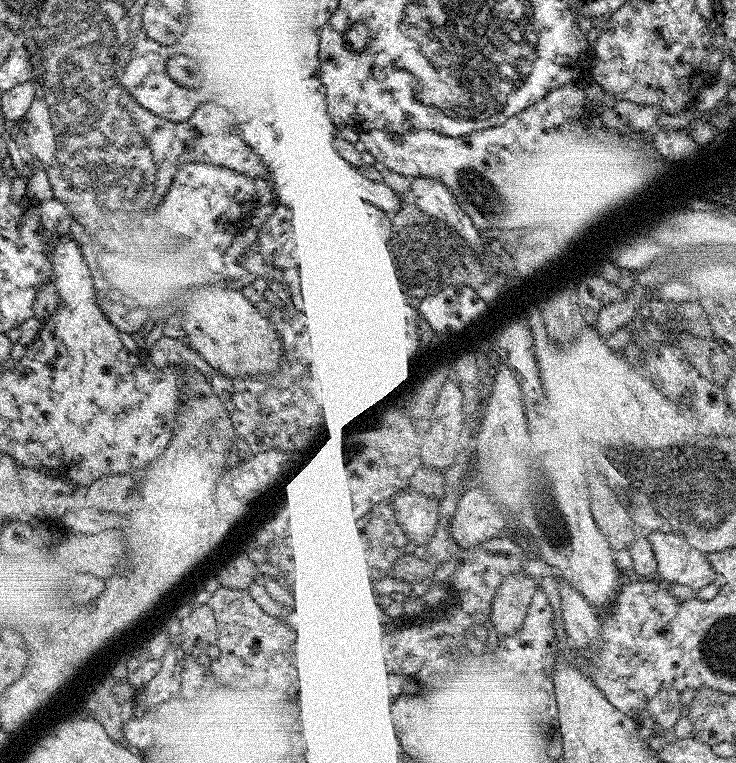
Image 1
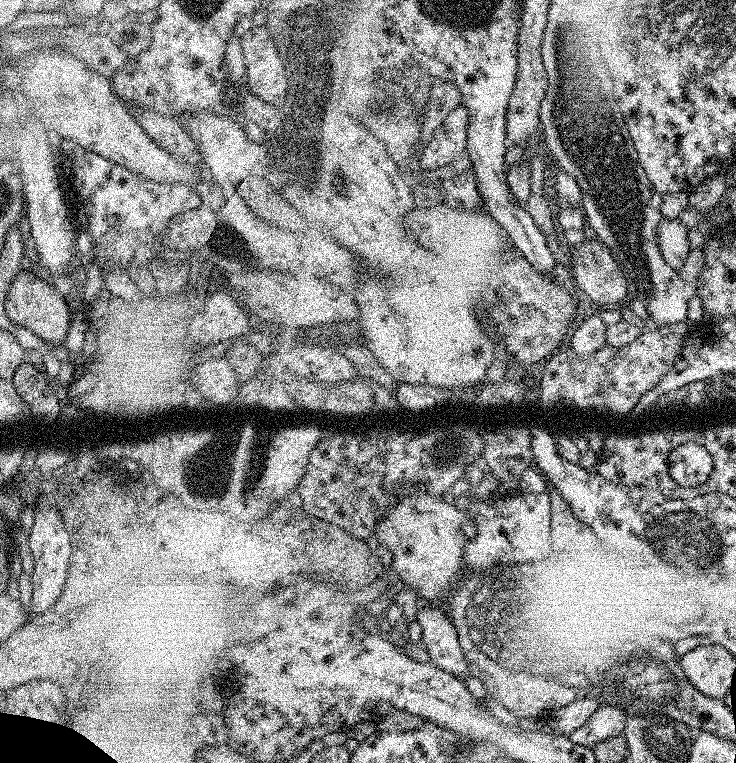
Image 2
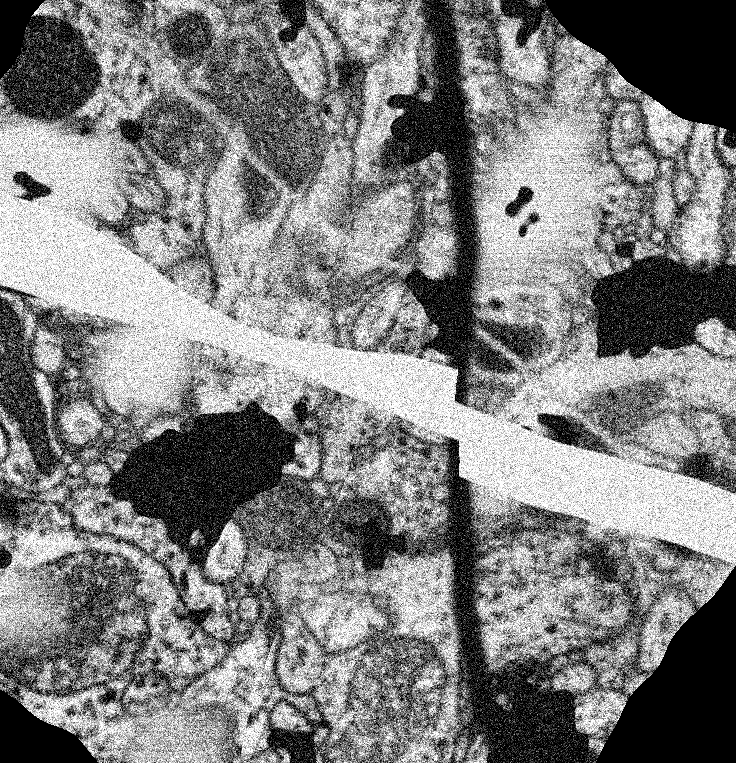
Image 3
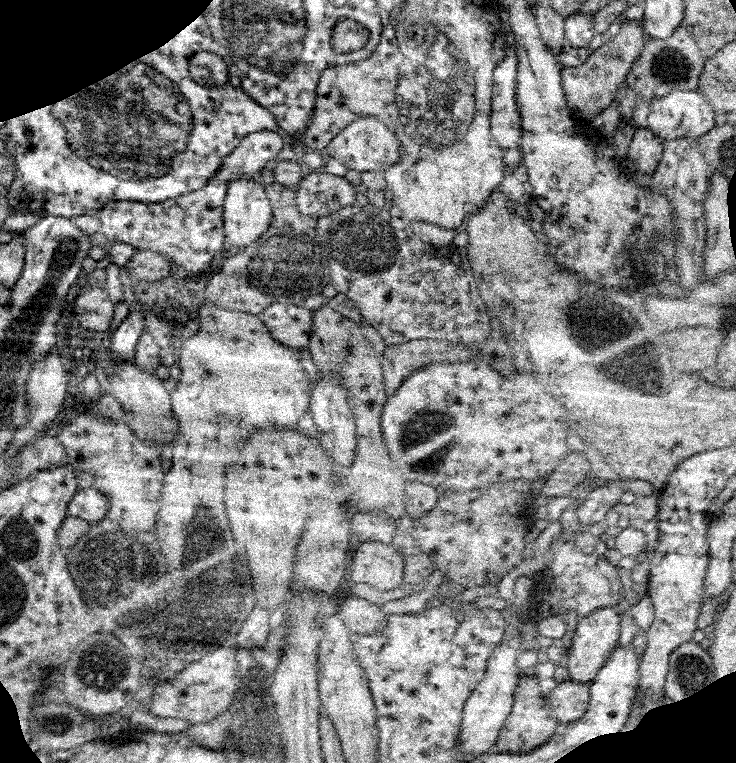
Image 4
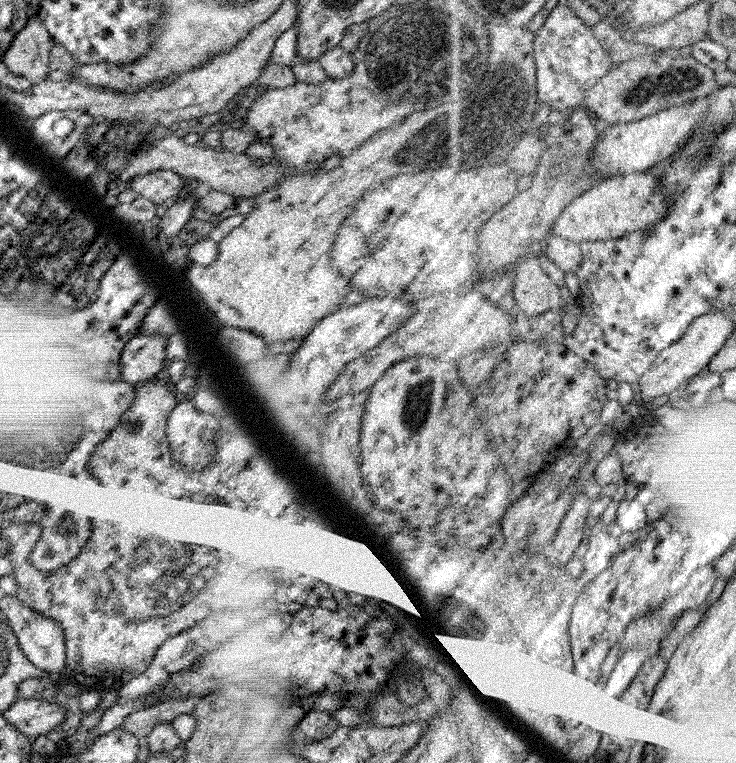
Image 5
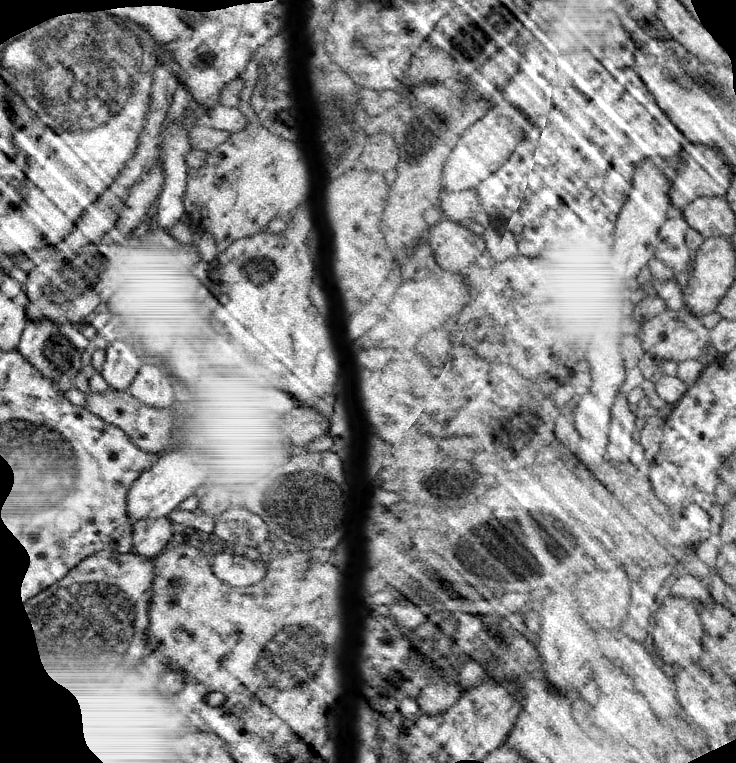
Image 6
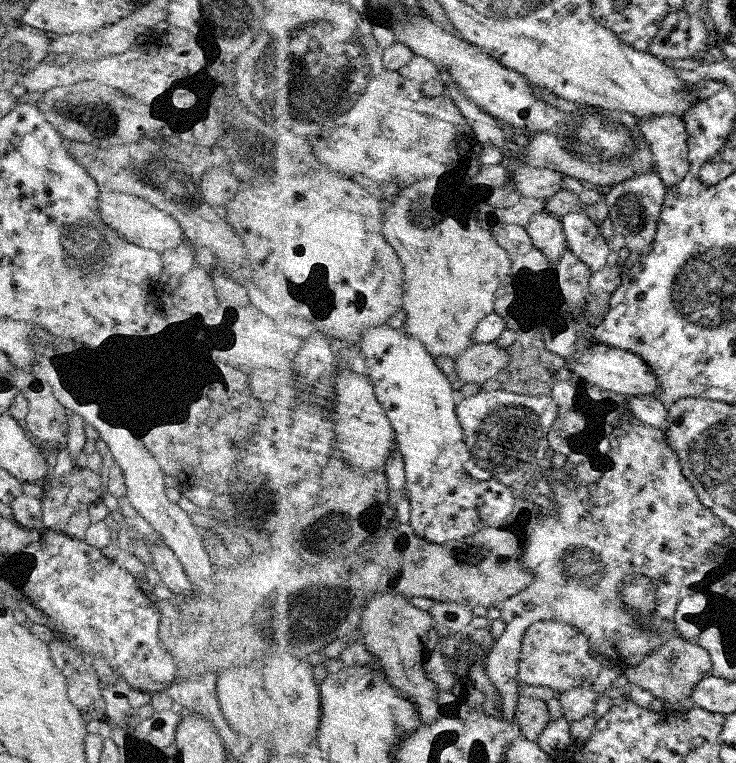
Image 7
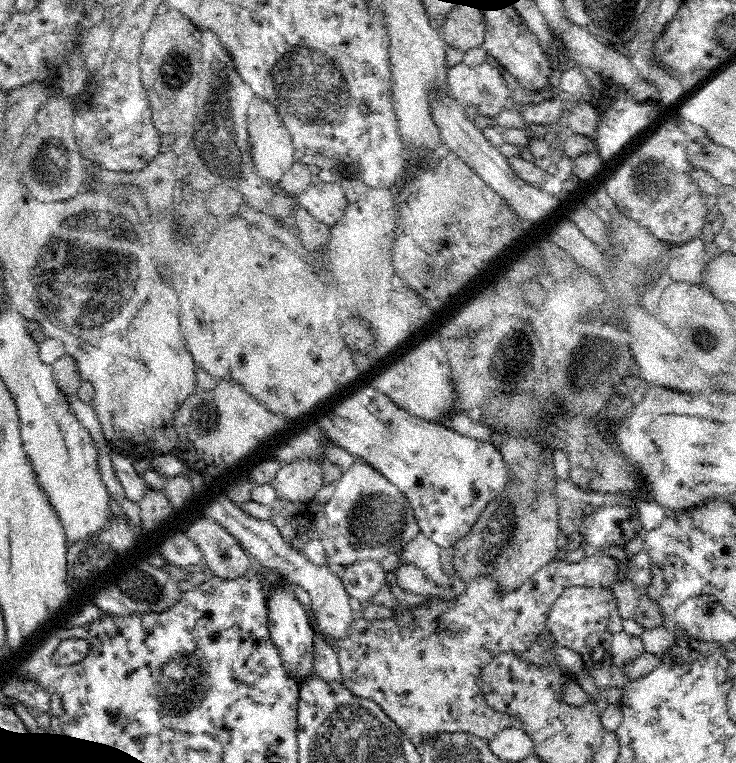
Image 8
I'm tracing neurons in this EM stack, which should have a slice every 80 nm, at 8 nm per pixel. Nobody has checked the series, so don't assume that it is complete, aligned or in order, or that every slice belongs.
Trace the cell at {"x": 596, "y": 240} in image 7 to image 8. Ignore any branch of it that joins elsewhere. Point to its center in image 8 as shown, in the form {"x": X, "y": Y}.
{"x": 175, "y": 546}

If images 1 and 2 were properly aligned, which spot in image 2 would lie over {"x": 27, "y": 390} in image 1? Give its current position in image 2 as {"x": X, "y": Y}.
{"x": 295, "y": 729}

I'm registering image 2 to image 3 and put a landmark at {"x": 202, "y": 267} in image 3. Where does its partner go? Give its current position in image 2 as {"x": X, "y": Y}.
{"x": 434, "y": 222}

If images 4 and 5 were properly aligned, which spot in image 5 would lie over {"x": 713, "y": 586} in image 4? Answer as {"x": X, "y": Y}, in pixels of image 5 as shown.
{"x": 705, "y": 576}

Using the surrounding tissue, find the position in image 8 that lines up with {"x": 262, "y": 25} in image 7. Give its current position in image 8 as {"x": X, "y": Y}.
{"x": 51, "y": 207}

